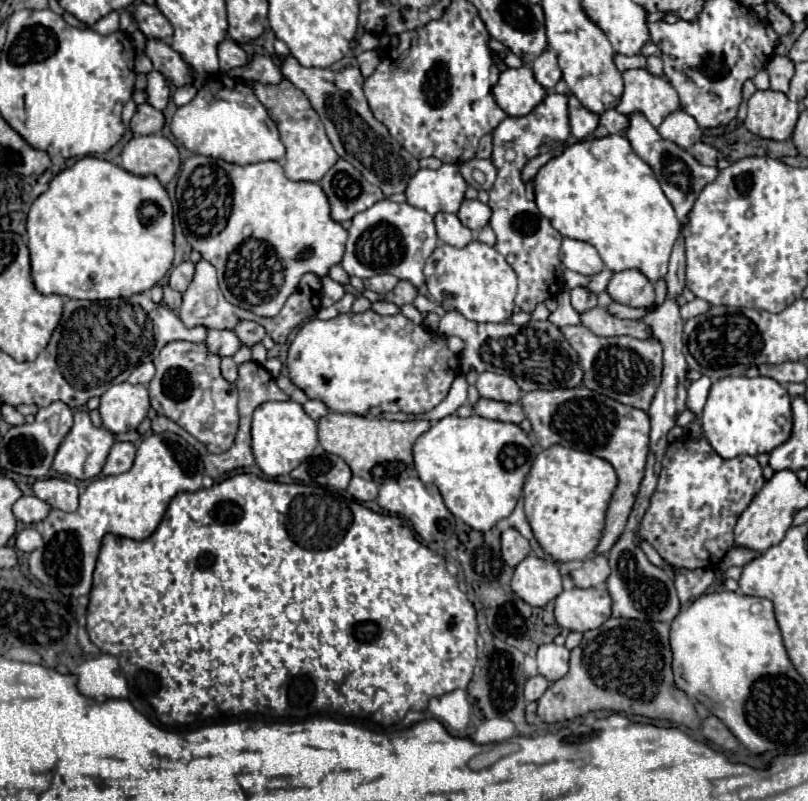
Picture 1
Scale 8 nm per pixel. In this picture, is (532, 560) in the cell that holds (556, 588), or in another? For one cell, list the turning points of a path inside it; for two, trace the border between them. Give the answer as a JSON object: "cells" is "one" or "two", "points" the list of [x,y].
{"cells":"one","points":[[548,588]]}

